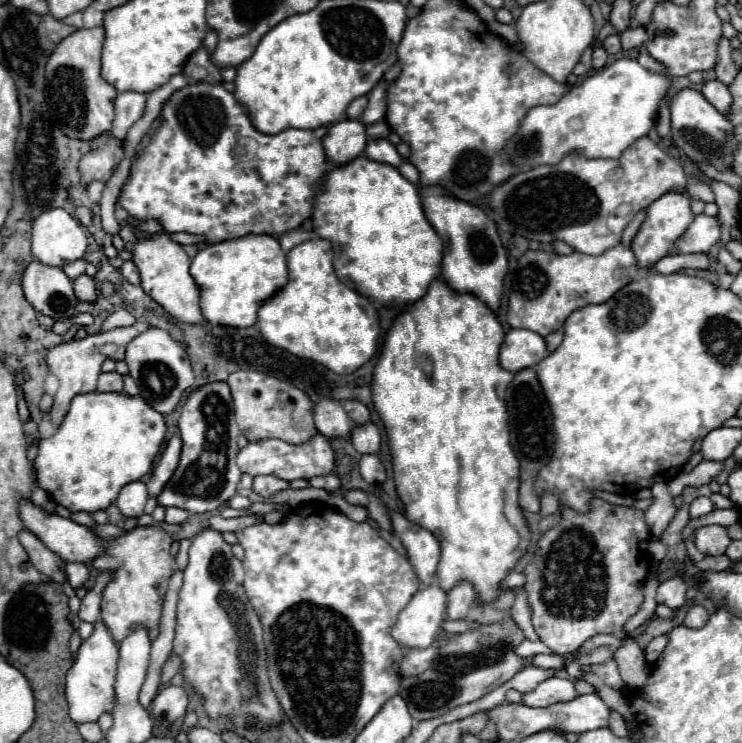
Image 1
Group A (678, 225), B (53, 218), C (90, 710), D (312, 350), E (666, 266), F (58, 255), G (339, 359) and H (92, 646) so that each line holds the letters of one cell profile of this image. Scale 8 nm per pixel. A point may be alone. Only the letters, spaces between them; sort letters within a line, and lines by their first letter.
A
B F
C H
D G
E

